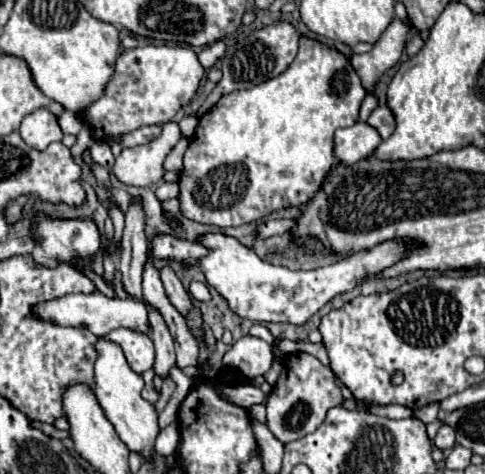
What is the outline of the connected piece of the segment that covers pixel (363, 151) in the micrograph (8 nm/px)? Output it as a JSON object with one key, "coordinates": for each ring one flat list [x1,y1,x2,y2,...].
{"coordinates":[[356,122,350,128,340,128,334,134,334,156,340,164,352,166,364,158,368,158,376,146,382,142,378,132,364,124]]}

